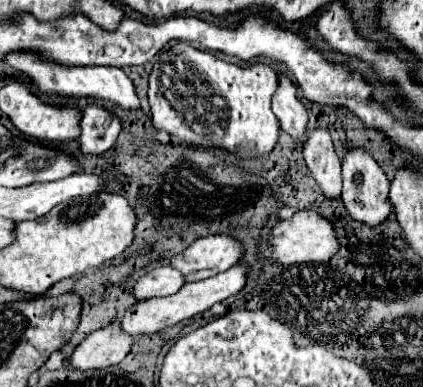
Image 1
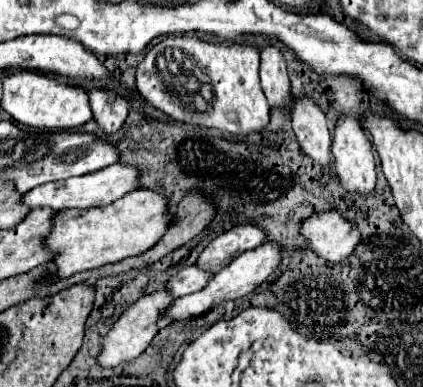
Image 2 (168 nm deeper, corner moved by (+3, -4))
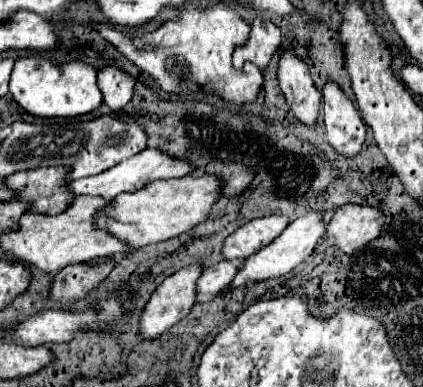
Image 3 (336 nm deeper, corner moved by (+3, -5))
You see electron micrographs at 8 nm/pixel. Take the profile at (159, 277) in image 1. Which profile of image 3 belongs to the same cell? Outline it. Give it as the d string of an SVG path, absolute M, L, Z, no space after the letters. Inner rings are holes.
M220 261L216 265L204 267L204 273L200 275L200 281L196 283L196 303L208 301L220 291L228 287L232 277L236 275L236 265L230 261Z

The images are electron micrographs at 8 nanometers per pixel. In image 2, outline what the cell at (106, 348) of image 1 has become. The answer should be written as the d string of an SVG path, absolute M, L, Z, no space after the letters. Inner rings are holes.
M164 288L164 290L156 290L148 296L142 296L138 302L134 302L122 316L120 320L116 320L116 324L112 326L112 330L108 332L108 336L102 340L102 354L98 358L98 362L106 368L112 368L112 366L118 366L122 362L128 362L128 360L134 360L138 358L152 342L152 338L158 334L158 320L162 318L164 310L170 308L174 302L172 294Z

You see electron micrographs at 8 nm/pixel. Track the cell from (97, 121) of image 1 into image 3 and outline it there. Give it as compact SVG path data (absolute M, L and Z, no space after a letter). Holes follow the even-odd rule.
M106 67L98 71L98 85L102 93L102 103L108 105L112 113L118 113L132 99L134 77L116 67Z

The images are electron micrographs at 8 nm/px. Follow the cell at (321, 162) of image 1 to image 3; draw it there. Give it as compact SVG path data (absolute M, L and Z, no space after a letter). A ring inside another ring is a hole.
M284 53L278 67L278 81L296 119L308 129L314 129L318 125L322 93L314 87L306 63L296 59L292 53Z

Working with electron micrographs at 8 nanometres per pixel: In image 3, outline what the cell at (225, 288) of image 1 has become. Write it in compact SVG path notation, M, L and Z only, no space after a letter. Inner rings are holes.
M308 213L304 217L298 217L296 221L292 221L276 237L276 241L272 241L264 249L260 249L254 255L250 255L250 257L244 259L244 263L238 267L236 277L232 279L232 285L228 285L226 291L234 291L234 289L246 287L250 283L260 283L260 281L266 281L266 279L274 279L274 277L280 277L280 275L288 273L288 271L292 271L296 265L300 265L314 251L318 239L322 235L324 235L324 217L320 213Z

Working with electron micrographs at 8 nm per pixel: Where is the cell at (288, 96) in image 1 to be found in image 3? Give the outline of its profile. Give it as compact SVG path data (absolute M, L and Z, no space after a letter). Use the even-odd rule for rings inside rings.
M258 15L252 21L250 39L244 47L236 49L232 62L236 69L242 69L246 61L252 61L262 71L270 65L272 57L280 47L280 29L266 15Z

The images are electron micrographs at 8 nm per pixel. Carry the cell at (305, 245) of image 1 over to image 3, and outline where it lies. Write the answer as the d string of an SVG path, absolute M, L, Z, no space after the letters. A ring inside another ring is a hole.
M342 205L328 223L328 237L342 253L352 255L382 233L382 223L384 213L370 205Z

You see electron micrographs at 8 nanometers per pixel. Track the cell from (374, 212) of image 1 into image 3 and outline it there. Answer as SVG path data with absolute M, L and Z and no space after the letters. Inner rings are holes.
M326 83L322 95L326 141L342 157L356 157L366 139L366 125L362 123L360 113L336 83Z

